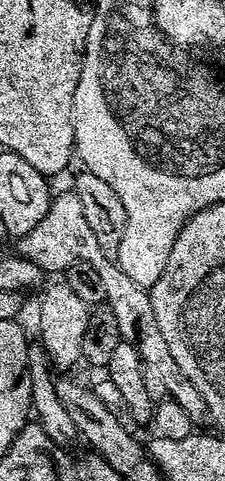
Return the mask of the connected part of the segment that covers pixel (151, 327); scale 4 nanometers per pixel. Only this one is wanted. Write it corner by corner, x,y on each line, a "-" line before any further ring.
75,192
57,193
46,216
42,216
42,220
38,220
38,224
34,224
30,232
19,235
18,242
20,257
34,260
34,264
38,264
41,270
52,276
59,275
56,274
59,270
60,273
67,272
75,262
90,264
90,268
94,268
94,272
102,276
102,284
106,287
106,302
118,320
121,339
129,342
138,352
138,356
144,362
144,368
150,368
160,375
168,397
180,405
182,412
186,412
192,423
200,424
200,421
208,418
206,400
202,400
202,392
198,392
198,388
190,384
182,368
178,368
178,360
170,356
170,344
166,344
162,337
162,328
158,328
158,319
154,316
151,293
145,287
134,284
134,280
130,280
130,276
126,276
126,272
122,272
122,268
104,251
102,244
98,244
93,230
90,229
90,223
82,212
82,200
78,200

